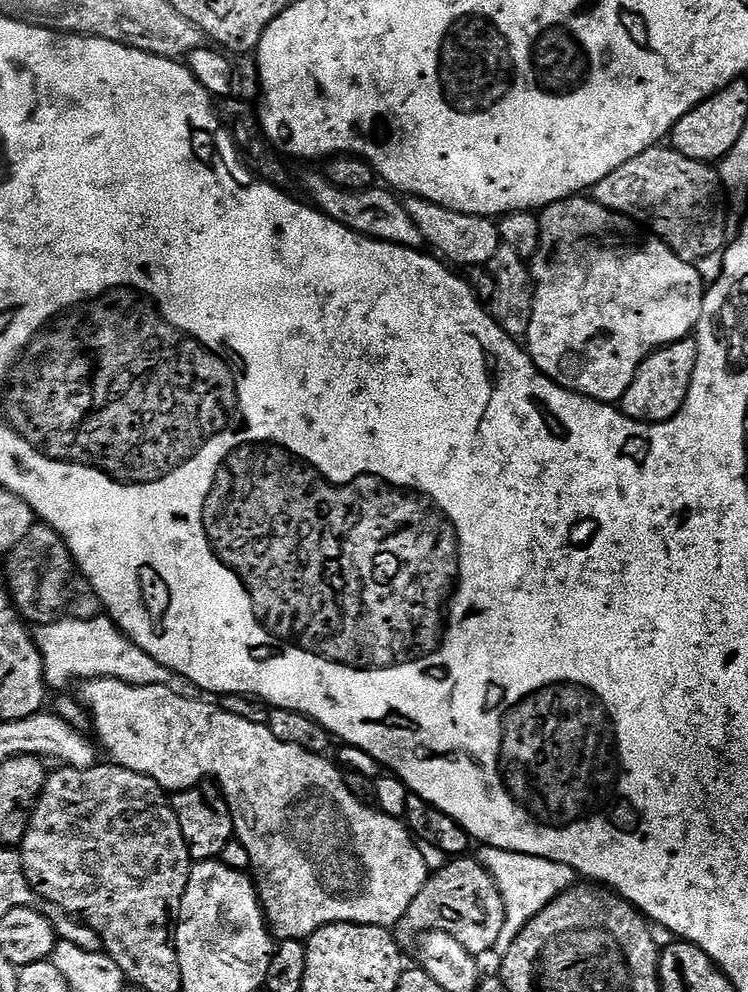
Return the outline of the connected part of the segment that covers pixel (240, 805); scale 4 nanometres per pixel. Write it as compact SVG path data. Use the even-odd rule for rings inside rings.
M96 679L83 681L81 688L84 689L78 693L78 696L83 707L90 713L91 727L93 729L96 727L95 739L99 741L102 748L102 743L104 743L105 750L112 755L109 757L120 767L129 768L138 774L150 777L154 782L158 782L161 788L172 794L184 788L195 788L207 780L214 782L216 787L224 793L224 800L230 806L232 815L232 831L235 839L246 848L246 854L250 854L248 863L250 875L256 885L260 907L264 909L264 919L268 922L268 930L277 941L307 941L308 937L327 924L373 924L379 928L391 929L392 924L399 925L403 921L406 910L410 910L410 902L418 898L418 890L422 890L422 886L430 875L428 860L424 857L425 849L414 839L403 819L388 816L372 804L364 804L358 798L354 798L354 794L350 794L344 781L344 772L335 763L332 765L327 760L329 758L327 755L302 750L302 746L290 746L290 742L278 742L278 738L270 734L267 724L246 722L246 718L238 718L222 710L219 703L207 704L207 699L204 698L198 700L178 698L178 694L174 694L174 690L170 690L167 684L136 686L118 680Z

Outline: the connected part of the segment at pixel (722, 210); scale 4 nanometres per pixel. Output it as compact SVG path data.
M657 146L630 158L630 162L595 184L590 196L606 210L635 222L664 241L671 252L688 264L720 252L729 239L728 204L719 171L711 163L678 154L671 146Z

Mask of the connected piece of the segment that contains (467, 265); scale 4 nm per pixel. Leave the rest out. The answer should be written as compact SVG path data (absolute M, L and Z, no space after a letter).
M408 196L403 201L406 214L414 220L414 226L422 230L425 245L433 248L449 265L461 264L464 270L487 266L490 258L498 254L500 249L500 229L495 219L474 214L462 214L458 210L450 210L446 206L438 206L421 196Z

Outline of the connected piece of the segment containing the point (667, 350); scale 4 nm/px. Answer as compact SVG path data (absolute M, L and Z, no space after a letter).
M692 338L679 340L650 353L642 362L642 366L638 366L638 374L634 382L630 382L630 390L626 390L624 397L619 400L620 411L631 420L639 420L646 424L660 424L664 420L673 420L686 402L686 394L690 390L697 362L698 346Z

